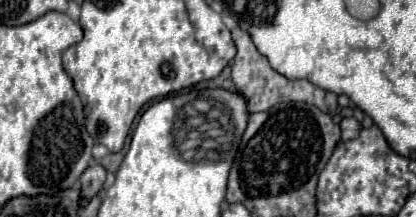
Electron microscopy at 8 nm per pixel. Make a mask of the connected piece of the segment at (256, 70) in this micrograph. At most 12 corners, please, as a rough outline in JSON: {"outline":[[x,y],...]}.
{"outline":[[235,28],[231,76],[249,112],[307,102],[327,114],[337,96],[269,66],[251,36]]}

